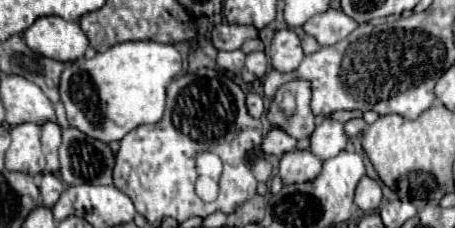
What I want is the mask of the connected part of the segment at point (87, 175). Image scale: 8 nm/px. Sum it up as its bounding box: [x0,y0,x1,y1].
[61,127,115,185]

